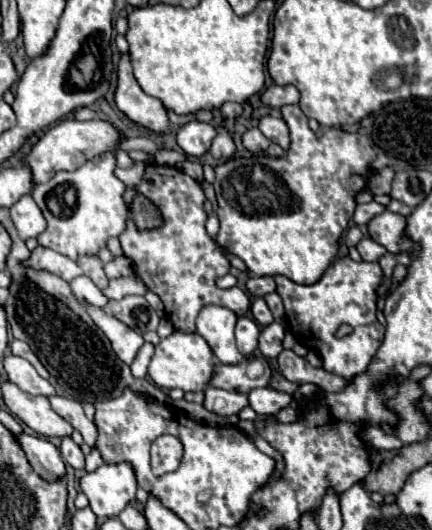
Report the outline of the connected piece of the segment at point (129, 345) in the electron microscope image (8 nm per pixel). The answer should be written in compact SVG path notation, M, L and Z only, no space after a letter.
M86 305L86 311L90 313L90 317L94 319L94 323L106 333L106 337L110 339L112 343L112 349L114 353L128 365L132 365L132 361L136 359L140 347L144 345L144 339L134 333L132 329L128 329L124 323L120 323L116 317L110 317L106 315L102 309L98 307L92 307L92 305Z

